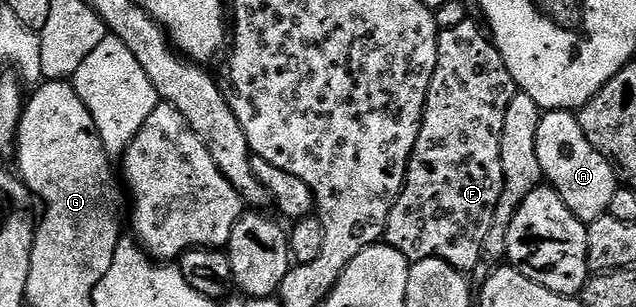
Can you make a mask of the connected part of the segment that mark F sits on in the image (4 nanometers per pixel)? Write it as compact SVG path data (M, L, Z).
M467 19L463 23L459 23L459 27L451 27L450 29L443 29L438 32L437 62L435 63L435 71L431 75L431 83L427 91L425 110L423 111L423 119L421 120L421 130L417 136L413 153L409 156L409 166L405 172L405 186L401 189L401 193L397 197L397 202L393 204L393 210L389 212L389 219L385 223L385 235L383 238L384 244L395 247L395 251L403 254L410 263L437 257L439 260L447 262L451 267L462 271L476 270L477 266L482 264L483 261L485 240L493 226L495 207L501 198L503 179L505 178L503 175L503 163L501 162L503 119L507 116L507 103L511 103L515 92L515 86L511 79L511 71L507 71L507 67L499 55L497 46L487 36L486 30L480 24L477 26L473 21L476 20Z

